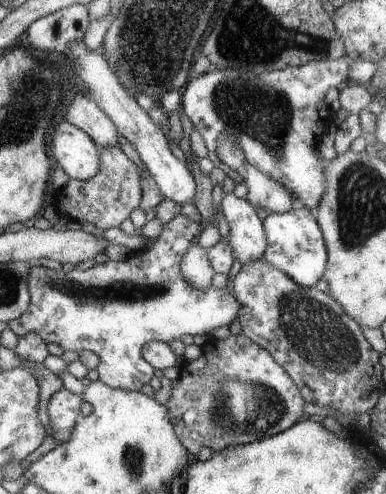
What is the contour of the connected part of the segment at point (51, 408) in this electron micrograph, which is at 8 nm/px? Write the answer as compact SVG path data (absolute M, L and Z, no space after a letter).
M64 387L51 395L47 406L49 421L54 434L59 440L58 447L69 440L73 432L74 424L81 415L81 403L84 401L81 395L76 395Z

